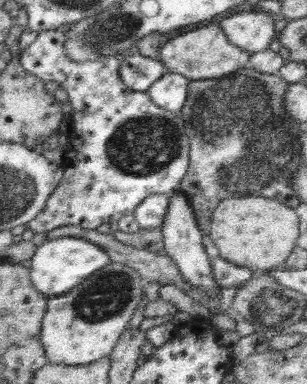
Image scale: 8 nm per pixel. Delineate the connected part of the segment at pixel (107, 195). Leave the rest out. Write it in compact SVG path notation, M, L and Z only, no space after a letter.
M70 28L38 33L38 39L20 52L22 64L29 72L40 76L45 82L58 82L72 103L74 112L73 129L77 133L71 136L65 151L66 175L63 183L57 187L48 206L34 221L26 225L35 233L50 233L71 224L97 230L99 226L121 220L125 215L133 214L151 195L172 195L181 188L184 178L192 166L192 137L188 135L188 125L180 113L170 111L157 104L148 92L141 92L125 84L121 76L124 60L135 54L137 45L132 50L115 56L101 57L89 62L77 62L66 52Z

